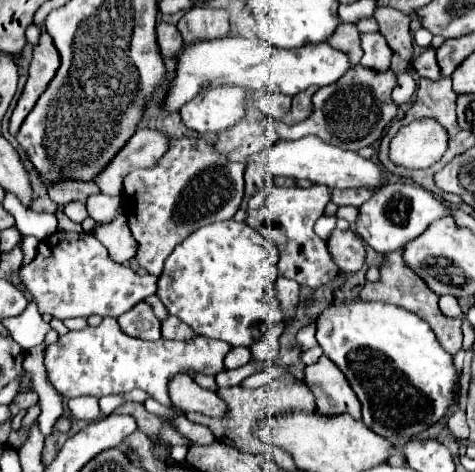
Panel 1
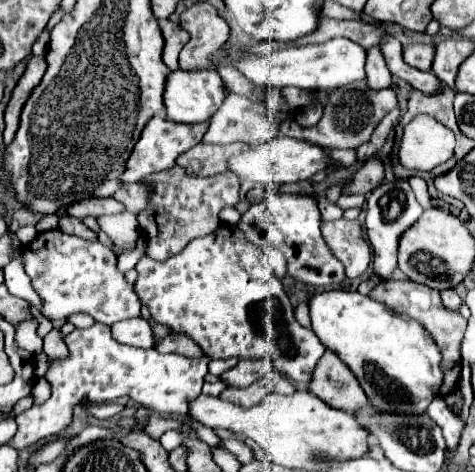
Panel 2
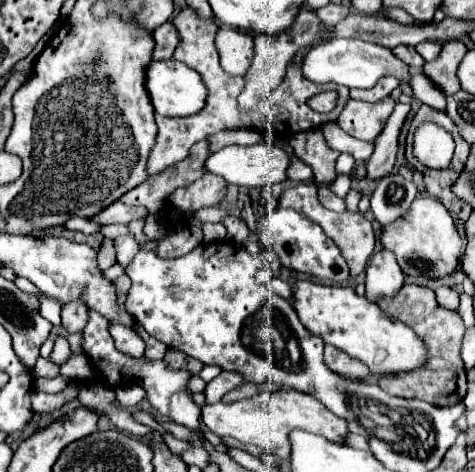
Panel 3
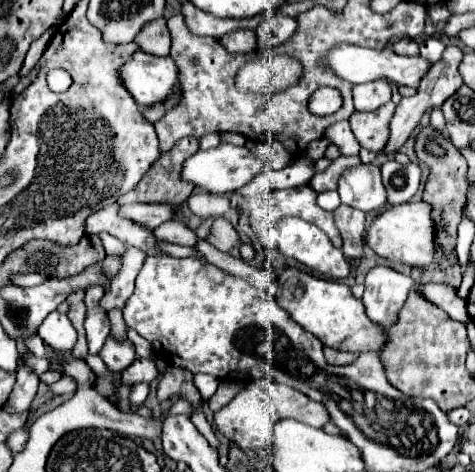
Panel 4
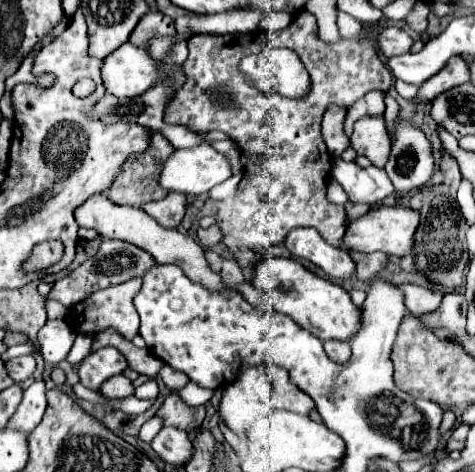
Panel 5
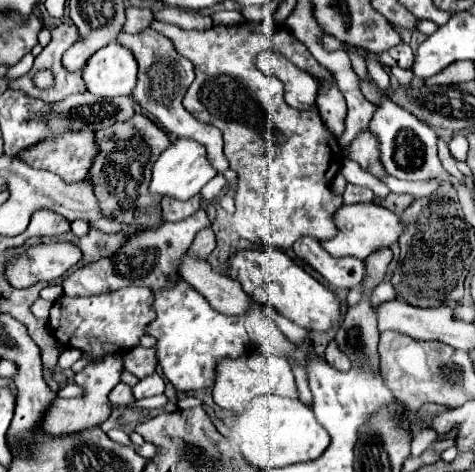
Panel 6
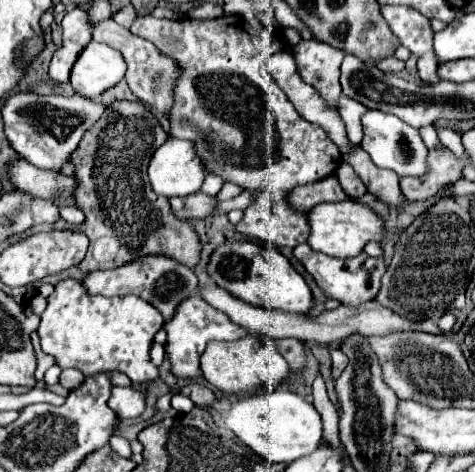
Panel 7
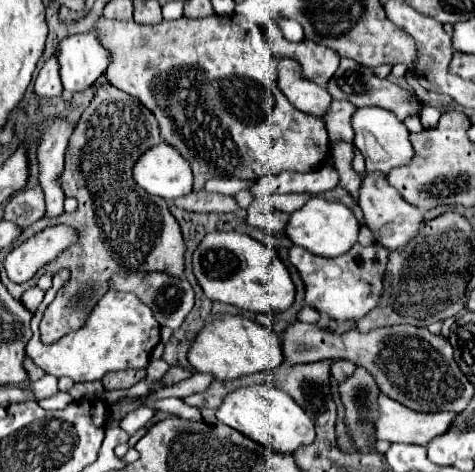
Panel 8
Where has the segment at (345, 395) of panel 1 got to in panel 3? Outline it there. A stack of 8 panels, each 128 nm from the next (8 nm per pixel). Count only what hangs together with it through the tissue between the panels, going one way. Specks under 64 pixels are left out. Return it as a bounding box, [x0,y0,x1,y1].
[324,346,368,382]

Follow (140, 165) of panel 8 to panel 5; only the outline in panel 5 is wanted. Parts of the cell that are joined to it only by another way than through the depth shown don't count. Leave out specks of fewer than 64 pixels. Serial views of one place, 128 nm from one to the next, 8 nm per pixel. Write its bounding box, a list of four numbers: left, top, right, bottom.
[160,144,232,196]

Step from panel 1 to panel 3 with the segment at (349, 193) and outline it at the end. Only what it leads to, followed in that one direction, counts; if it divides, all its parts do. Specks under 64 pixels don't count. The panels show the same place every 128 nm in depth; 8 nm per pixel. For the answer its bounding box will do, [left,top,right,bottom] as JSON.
[368,104,410,180]

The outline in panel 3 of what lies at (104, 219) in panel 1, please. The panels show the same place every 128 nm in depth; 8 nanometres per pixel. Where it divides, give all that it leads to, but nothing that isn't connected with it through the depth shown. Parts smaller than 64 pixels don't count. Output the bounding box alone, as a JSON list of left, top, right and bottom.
[114,236,140,266]

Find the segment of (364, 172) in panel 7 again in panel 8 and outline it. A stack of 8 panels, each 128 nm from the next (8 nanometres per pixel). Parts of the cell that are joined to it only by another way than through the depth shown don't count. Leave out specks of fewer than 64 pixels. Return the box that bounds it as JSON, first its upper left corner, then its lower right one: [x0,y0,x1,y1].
[358,172,424,250]

